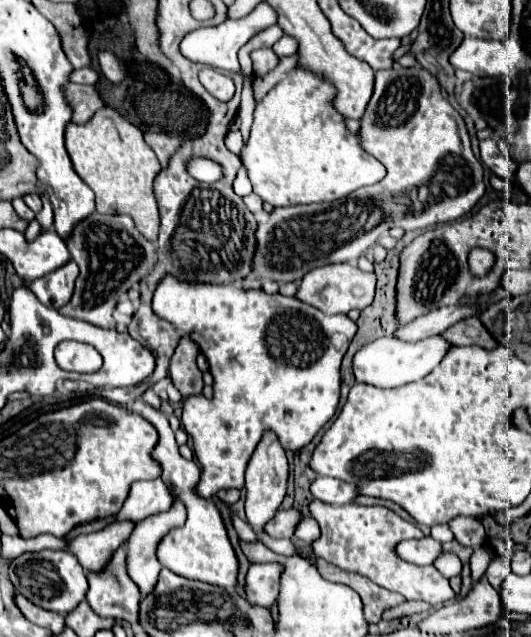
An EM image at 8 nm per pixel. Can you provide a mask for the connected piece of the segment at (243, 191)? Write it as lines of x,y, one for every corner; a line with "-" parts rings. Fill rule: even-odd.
243,164
239,169
237,176
234,180
233,189
236,192
236,194
238,194
238,196
240,196
241,198
251,194
253,191
251,182
247,176
247,172

